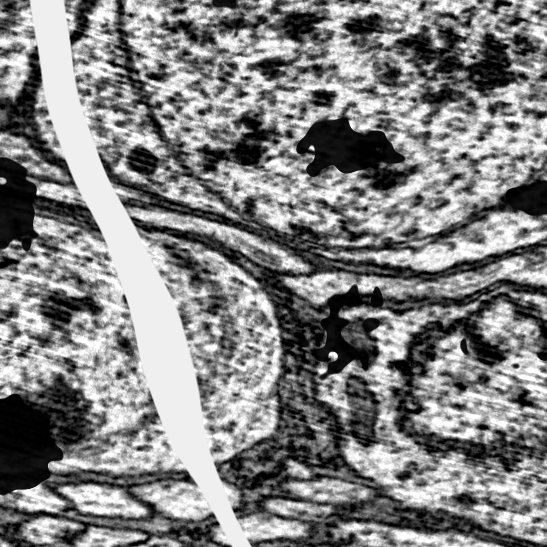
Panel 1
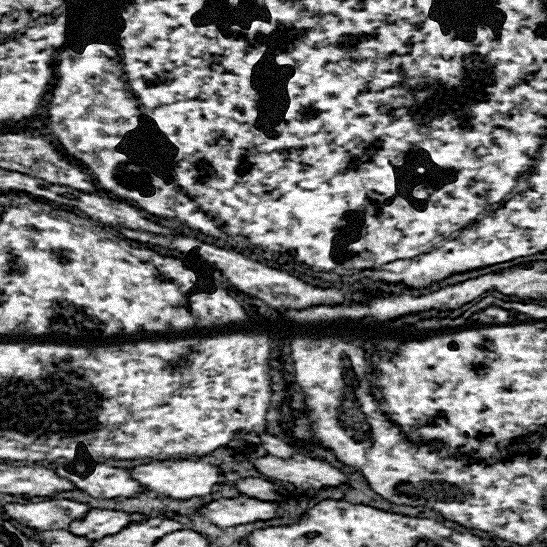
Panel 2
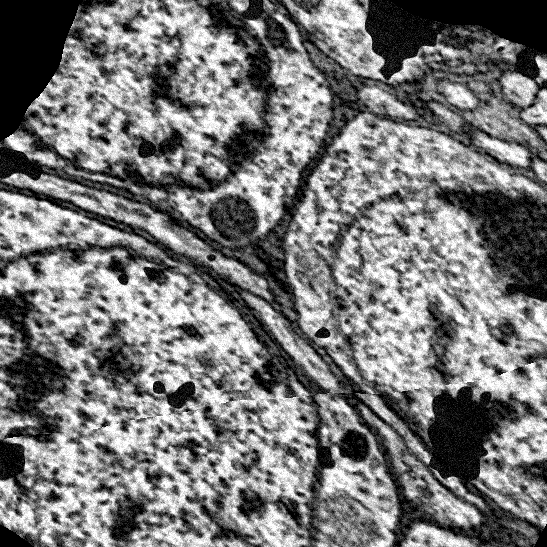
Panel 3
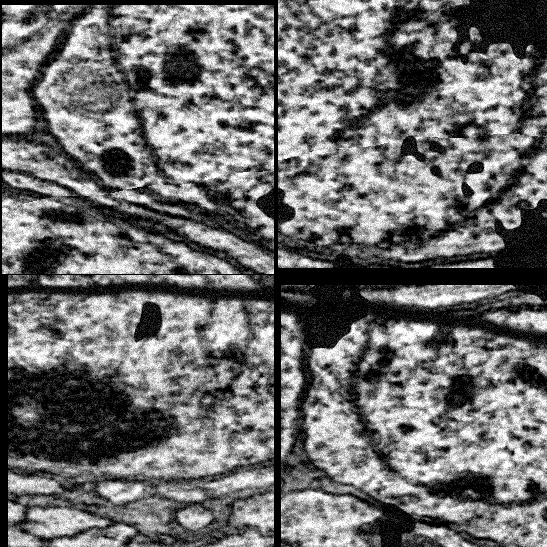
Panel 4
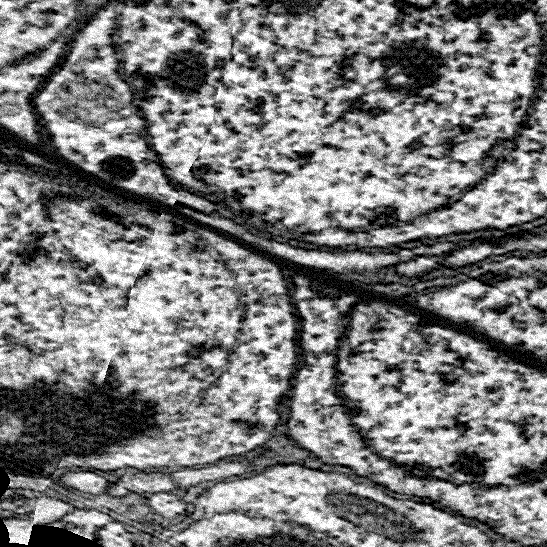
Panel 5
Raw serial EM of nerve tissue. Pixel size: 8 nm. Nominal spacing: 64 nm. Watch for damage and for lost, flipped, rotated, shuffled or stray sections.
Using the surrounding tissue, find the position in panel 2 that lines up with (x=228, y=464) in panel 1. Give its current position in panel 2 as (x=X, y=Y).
(x=216, y=447)

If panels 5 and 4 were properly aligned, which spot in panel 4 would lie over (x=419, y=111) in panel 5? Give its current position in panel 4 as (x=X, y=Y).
(x=409, y=120)

